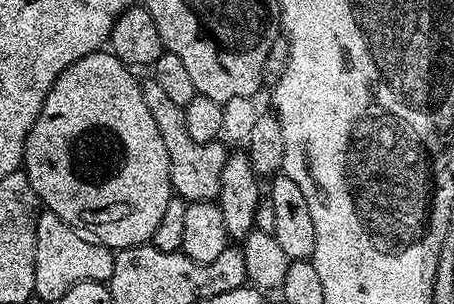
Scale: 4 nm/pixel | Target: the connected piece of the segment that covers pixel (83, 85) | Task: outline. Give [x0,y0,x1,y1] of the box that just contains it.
[22,52,174,252]

